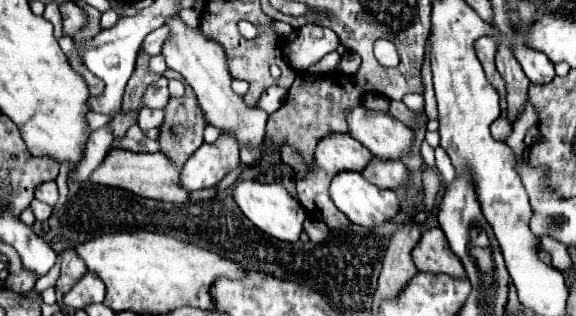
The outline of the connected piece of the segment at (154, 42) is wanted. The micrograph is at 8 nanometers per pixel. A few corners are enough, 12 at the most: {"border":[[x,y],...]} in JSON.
{"border":[[167,25],[151,31],[143,39],[149,55],[161,53],[171,31]]}

